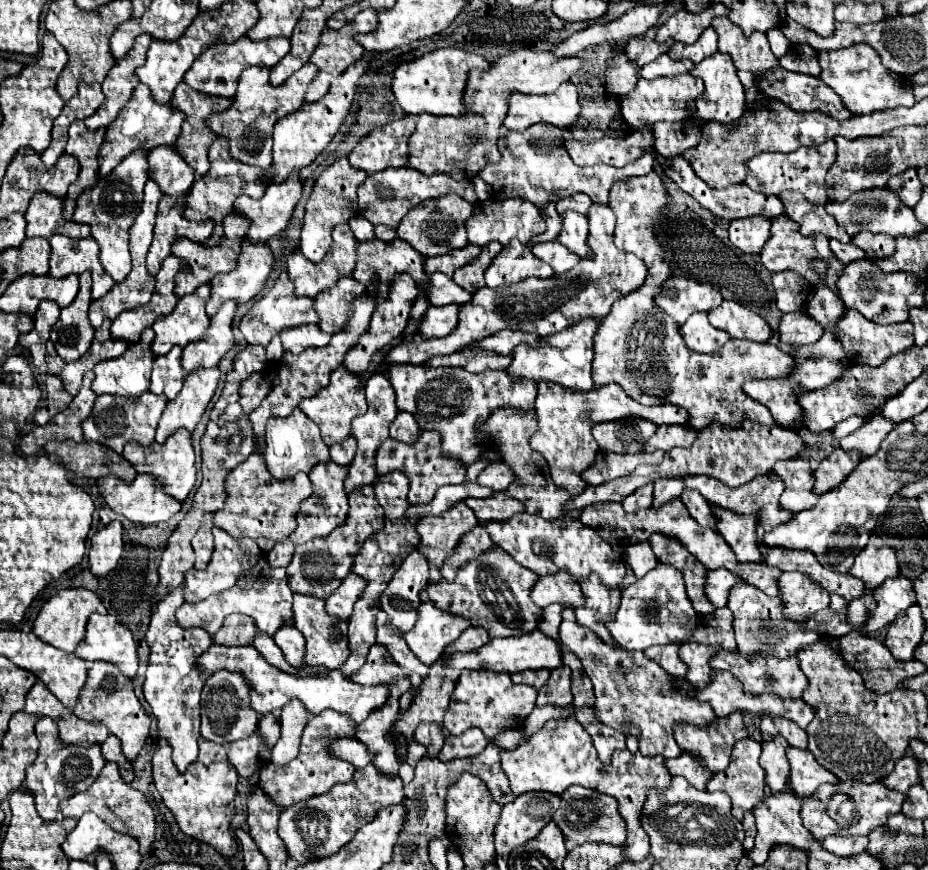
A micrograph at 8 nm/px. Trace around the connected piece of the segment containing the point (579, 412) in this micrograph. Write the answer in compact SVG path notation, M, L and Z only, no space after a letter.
M538 381L538 395L536 395L534 407L538 413L538 431L530 437L528 443L534 451L538 451L548 461L554 485L560 489L566 489L570 495L580 495L580 491L586 489L584 481L580 479L580 471L584 471L584 467L592 463L598 451L598 445L590 433L594 423L614 421L628 415L652 419L656 425L686 423L690 419L688 411L676 405L644 407L636 403L632 397L626 395L626 391L618 383L594 387L592 391L576 391L576 389L562 387L558 383Z

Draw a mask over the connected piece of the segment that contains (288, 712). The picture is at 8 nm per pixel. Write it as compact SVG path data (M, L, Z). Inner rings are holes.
M290 703L288 707L281 709L281 737L274 745L272 763L288 763L296 757L296 751L300 747L300 735L308 723L308 717L308 711L304 711L300 703Z

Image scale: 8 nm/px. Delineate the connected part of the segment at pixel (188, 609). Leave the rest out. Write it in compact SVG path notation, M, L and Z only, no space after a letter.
M260 557L252 569L244 571L238 577L232 589L214 595L208 601L182 603L180 609L176 611L176 619L180 627L202 627L204 631L208 631L210 637L214 637L216 631L222 627L224 617L230 613L244 613L252 617L256 627L268 635L274 635L278 627L282 627L284 623L292 623L292 591L286 583L286 569L284 567L274 569L268 565L266 557Z

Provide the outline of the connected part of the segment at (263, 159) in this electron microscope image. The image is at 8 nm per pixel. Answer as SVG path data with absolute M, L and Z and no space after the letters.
M306 63L300 71L296 71L292 77L288 77L288 81L284 85L272 87L268 83L268 75L270 75L268 69L248 67L240 75L238 93L234 95L232 105L222 113L212 113L206 121L206 125L218 137L228 139L228 151L230 151L232 159L242 161L246 165L268 169L272 163L272 129L274 129L274 123L280 117L296 111L296 107L300 107L304 103L302 101L304 93L306 93L306 89L308 89L308 85L316 73L318 71L312 67L312 63Z

